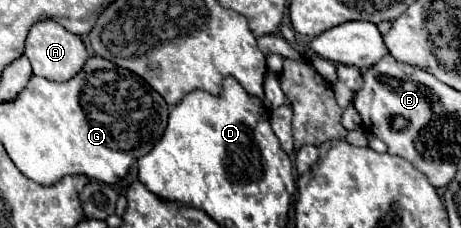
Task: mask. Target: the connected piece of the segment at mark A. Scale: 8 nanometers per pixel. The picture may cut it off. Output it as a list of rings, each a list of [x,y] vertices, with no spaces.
[[[47,19],[31,27],[25,43],[25,57],[31,61],[35,75],[45,77],[49,81],[69,81],[83,69],[89,53],[79,35],[69,33],[63,25]]]

